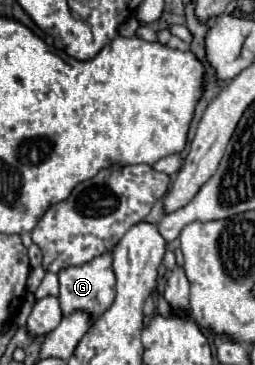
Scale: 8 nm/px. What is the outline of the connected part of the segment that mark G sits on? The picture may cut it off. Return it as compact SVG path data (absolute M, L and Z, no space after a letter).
M105 252L91 262L85 262L81 266L67 266L63 268L59 276L59 302L63 314L71 314L75 310L85 310L91 314L91 318L97 318L97 314L103 314L109 308L109 302L113 302L113 286L115 286L115 272L113 272L113 254Z

